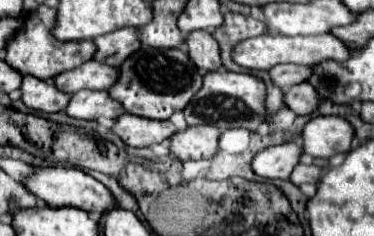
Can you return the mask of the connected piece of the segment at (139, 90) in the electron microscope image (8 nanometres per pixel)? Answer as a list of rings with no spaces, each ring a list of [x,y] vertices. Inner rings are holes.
[[[141,46],[139,52],[119,66],[119,72],[117,84],[109,90],[111,98],[119,100],[129,114],[153,120],[169,120],[175,112],[181,112],[199,92],[203,82],[203,72],[191,62],[185,48],[159,50]]]

